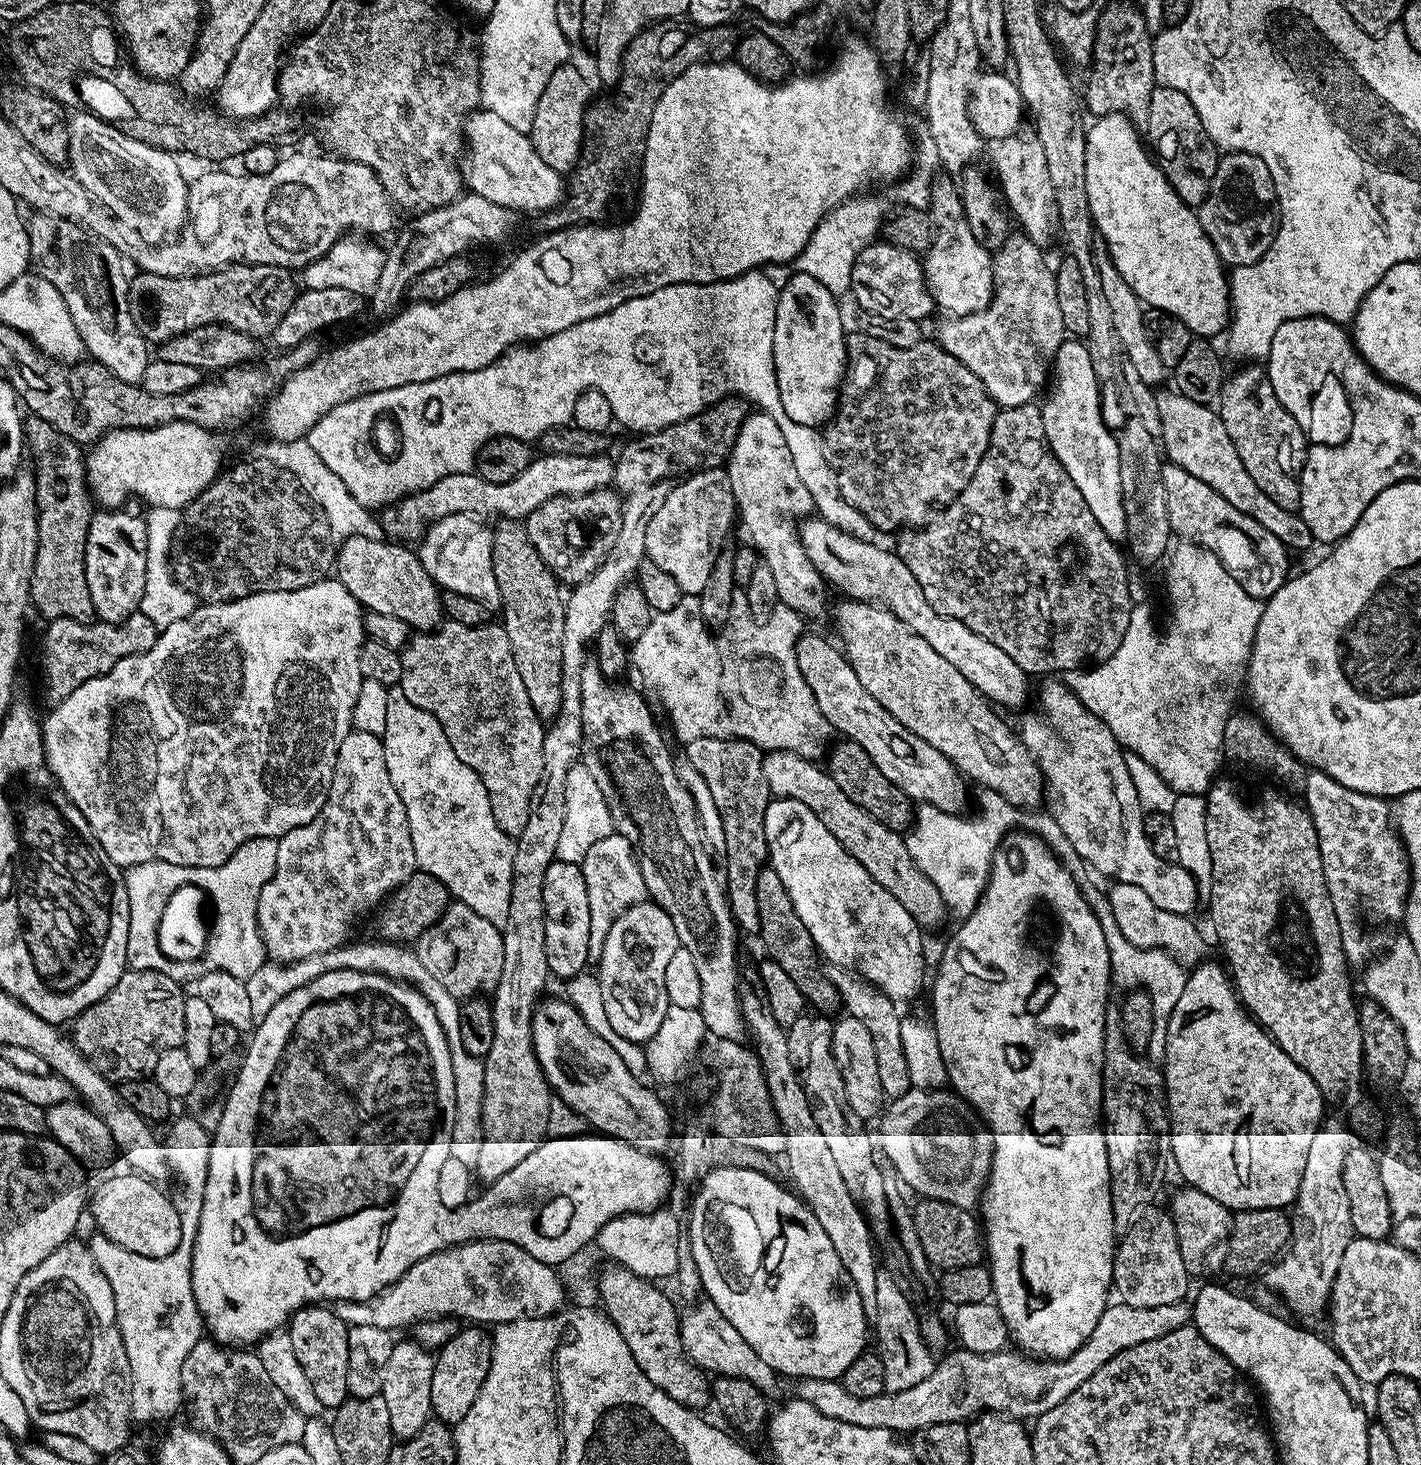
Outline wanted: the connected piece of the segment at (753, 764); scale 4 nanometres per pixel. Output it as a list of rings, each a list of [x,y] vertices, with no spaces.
[[[698,738],[689,741],[685,748],[685,757],[702,774],[720,812],[726,837],[724,860],[727,860],[728,864],[724,886],[728,893],[729,911],[739,931],[743,933],[745,931],[752,936],[757,935],[761,926],[756,894],[757,876],[764,867],[767,857],[763,820],[772,798],[762,772],[763,749],[749,740],[734,738]]]

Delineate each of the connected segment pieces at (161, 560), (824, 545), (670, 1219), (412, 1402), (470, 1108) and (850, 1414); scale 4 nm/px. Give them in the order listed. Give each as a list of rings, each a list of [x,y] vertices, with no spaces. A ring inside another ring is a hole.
[[[174,508],[147,509],[144,517],[146,522],[146,590],[142,594],[140,610],[154,622],[157,630],[163,630],[174,622],[186,618],[198,606],[194,594],[185,592],[172,577],[172,539],[176,536],[176,528],[180,525],[180,516]]]
[[[818,516],[805,519],[798,528],[800,541],[803,549],[806,550],[810,562],[814,563],[814,568],[818,570],[827,583],[832,583],[844,593],[847,599],[858,600],[864,603],[877,604],[881,608],[894,614],[900,622],[906,623],[919,637],[929,643],[949,662],[967,681],[970,681],[984,698],[999,707],[1020,708],[1028,700],[1030,688],[1028,686],[1029,675],[1008,654],[1003,653],[998,646],[975,634],[968,626],[959,622],[956,618],[949,616],[940,617],[932,606],[926,601],[926,596],[922,591],[922,586],[918,583],[918,578],[914,576],[906,564],[902,562],[899,555],[894,550],[884,549],[879,543],[862,541],[838,528],[826,523]]]
[[[660,1208],[653,1212],[632,1213],[612,1219],[609,1224],[602,1226],[594,1244],[612,1259],[609,1261],[654,1282],[659,1280],[658,1278],[669,1279],[675,1275],[678,1264],[678,1236],[676,1218],[669,1209]]]
[[[393,1343],[390,1362],[386,1362],[380,1374],[380,1396],[386,1400],[387,1412],[390,1414],[390,1430],[397,1441],[408,1440],[422,1426],[429,1423],[432,1416],[430,1402],[430,1378],[434,1378],[436,1365],[433,1353],[415,1343]]]
[[[356,938],[343,944],[340,948],[310,954],[306,958],[291,960],[288,964],[265,962],[261,968],[254,970],[254,974],[250,974],[248,980],[244,981],[246,994],[250,997],[250,1014],[253,1025],[261,1024],[266,1018],[266,1014],[270,1014],[270,1010],[274,1010],[274,1006],[278,1006],[278,1002],[282,1002],[282,998],[286,998],[286,994],[294,994],[294,990],[302,990],[302,986],[314,982],[314,978],[322,978],[322,974],[330,974],[334,970],[379,972],[382,976],[389,976],[391,980],[399,980],[401,984],[407,984],[408,987],[416,989],[428,999],[442,1026],[454,1068],[454,1130],[450,1142],[451,1159],[462,1162],[462,1166],[466,1166],[469,1170],[475,1169],[482,1139],[480,1115],[484,1097],[484,1062],[474,1058],[474,1054],[466,1054],[466,1046],[462,1046],[461,1001],[456,1000],[447,992],[445,987],[422,966],[418,954],[411,947],[400,942],[376,940]]]
[[[1184,1300],[1171,1302],[1166,1306],[1155,1306],[1139,1309],[1121,1302],[1109,1303],[1102,1318],[1098,1318],[1098,1326],[1094,1326],[1094,1334],[1086,1338],[1086,1342],[1074,1354],[1064,1360],[1046,1360],[1033,1358],[1019,1350],[1005,1350],[994,1354],[974,1354],[963,1350],[955,1350],[949,1356],[935,1361],[932,1372],[918,1386],[910,1386],[910,1390],[883,1392],[878,1398],[854,1398],[845,1390],[840,1380],[805,1380],[797,1379],[795,1395],[801,1400],[810,1402],[814,1410],[822,1410],[826,1418],[834,1418],[838,1422],[850,1422],[850,1426],[866,1426],[870,1430],[890,1430],[897,1434],[911,1434],[926,1426],[935,1424],[964,1424],[976,1419],[985,1412],[995,1412],[1002,1416],[1010,1416],[1021,1422],[1035,1421],[1037,1416],[1046,1414],[1046,1410],[1054,1410],[1058,1402],[1063,1402],[1094,1374],[1094,1370],[1102,1370],[1114,1354],[1122,1354],[1122,1350],[1130,1350],[1130,1346],[1138,1346],[1142,1342],[1151,1342],[1153,1338],[1162,1338],[1162,1334],[1170,1334],[1170,1330],[1185,1327],[1190,1320],[1190,1308]]]

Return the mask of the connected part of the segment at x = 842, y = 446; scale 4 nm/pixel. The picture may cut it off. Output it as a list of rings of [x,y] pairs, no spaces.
[[[861,330],[854,332],[853,336],[851,333],[847,337],[848,366],[844,373],[844,382],[840,386],[836,415],[822,428],[826,462],[830,464],[830,468],[834,472],[834,478],[837,480],[842,498],[846,502],[850,502],[855,510],[860,510],[873,524],[877,533],[892,532],[891,534],[896,534],[909,526],[923,525],[933,511],[932,503],[936,503],[936,506],[949,504],[959,492],[966,490],[970,478],[974,478],[974,470],[978,470],[978,462],[982,462],[983,455],[986,454],[998,406],[990,398],[990,394],[984,389],[979,378],[965,364],[958,362],[958,358],[954,358],[954,354],[941,348],[939,343],[921,342],[909,349],[899,349],[897,346],[890,346],[887,342],[879,341],[878,338],[868,337]]]

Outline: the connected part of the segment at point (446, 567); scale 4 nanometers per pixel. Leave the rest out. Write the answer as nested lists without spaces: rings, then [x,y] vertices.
[[[459,512],[427,525],[418,544],[418,555],[426,574],[444,592],[478,598],[489,610],[500,608],[498,578],[494,576],[492,532],[484,529],[485,521],[475,515]]]

